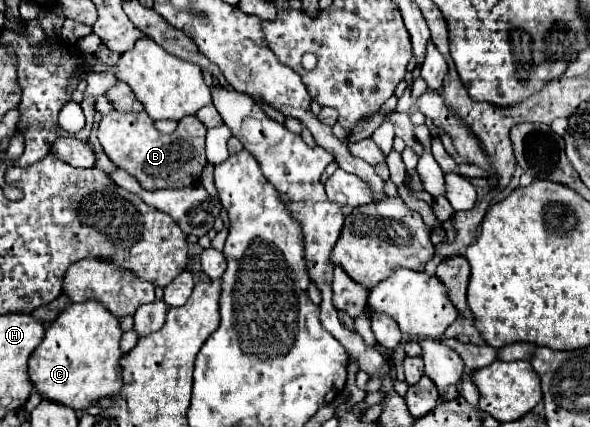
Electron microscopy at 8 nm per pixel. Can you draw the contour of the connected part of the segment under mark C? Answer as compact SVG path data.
M98 300L70 304L50 324L42 344L30 356L30 380L46 398L84 410L102 396L116 394L122 386L122 328L118 318Z

